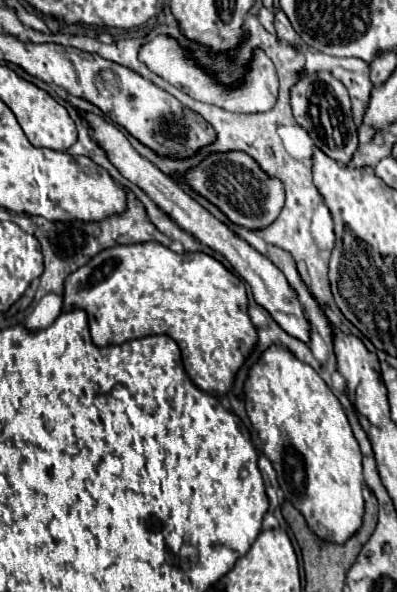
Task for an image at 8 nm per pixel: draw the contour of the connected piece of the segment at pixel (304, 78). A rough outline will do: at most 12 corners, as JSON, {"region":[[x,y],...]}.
{"region":[[329,71],[291,89],[297,123],[331,159],[349,163],[357,125]]}

